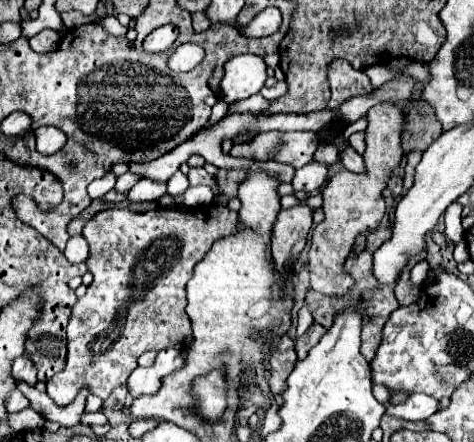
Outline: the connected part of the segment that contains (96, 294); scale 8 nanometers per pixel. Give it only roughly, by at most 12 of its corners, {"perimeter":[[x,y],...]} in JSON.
{"perimeter":[[103,209],[83,227],[57,405],[189,349],[185,285],[239,213]]}

